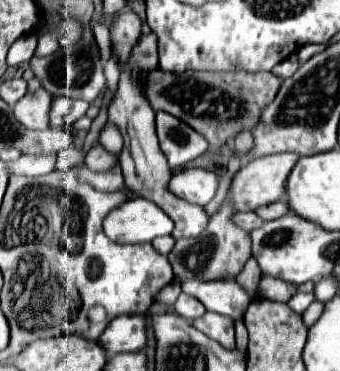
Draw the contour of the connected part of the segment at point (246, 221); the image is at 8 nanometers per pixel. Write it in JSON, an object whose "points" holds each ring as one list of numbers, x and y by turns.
{"points":[[240,212,238,216,236,216,236,222,240,222,240,226,244,226,244,230,254,230,254,228,260,228,266,220,262,220,258,214,254,214,254,212]]}

